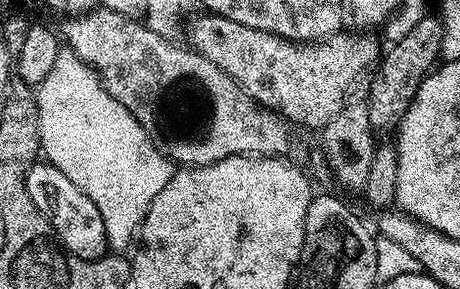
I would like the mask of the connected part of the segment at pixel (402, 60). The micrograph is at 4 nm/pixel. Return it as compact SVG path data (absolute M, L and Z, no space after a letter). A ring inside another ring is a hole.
M439 16L420 17L409 27L408 34L401 41L394 42L389 49L387 46L386 52L379 58L371 74L372 82L366 86L373 134L391 134L400 128L400 120L406 115L414 95L418 95L418 87L441 60L440 40L443 26Z

